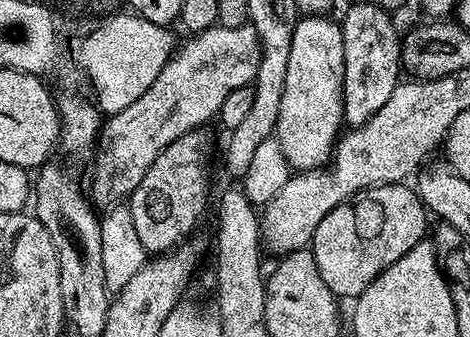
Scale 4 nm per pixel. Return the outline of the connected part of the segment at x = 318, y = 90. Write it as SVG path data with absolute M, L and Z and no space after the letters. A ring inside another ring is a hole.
M301 17L290 40L290 64L286 64L286 88L282 88L282 108L278 108L274 137L289 167L296 172L327 166L345 125L344 45L340 22L330 19Z

